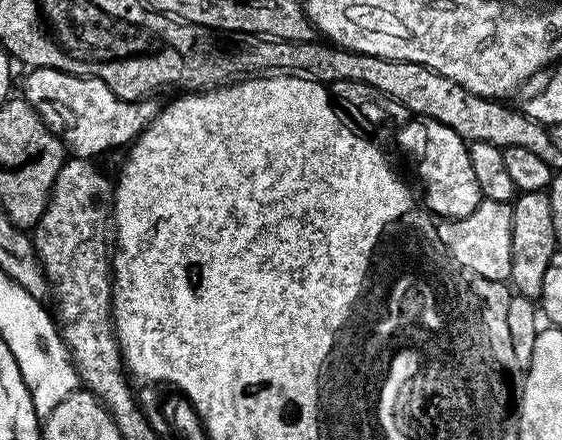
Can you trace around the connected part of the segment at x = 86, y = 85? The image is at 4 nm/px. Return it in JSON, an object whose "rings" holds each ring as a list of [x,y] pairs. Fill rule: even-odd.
{"rings":[[[46,67],[32,68],[28,74],[23,98],[64,141],[66,152],[79,159],[93,159],[116,147],[128,148],[145,132],[147,125],[155,121],[163,106],[162,100],[157,97],[134,100],[119,97],[111,93],[103,81],[90,75],[72,75]]]}

